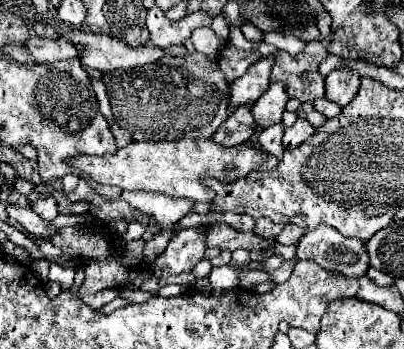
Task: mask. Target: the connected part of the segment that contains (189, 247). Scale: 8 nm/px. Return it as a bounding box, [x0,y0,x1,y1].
[155,225,205,277]

